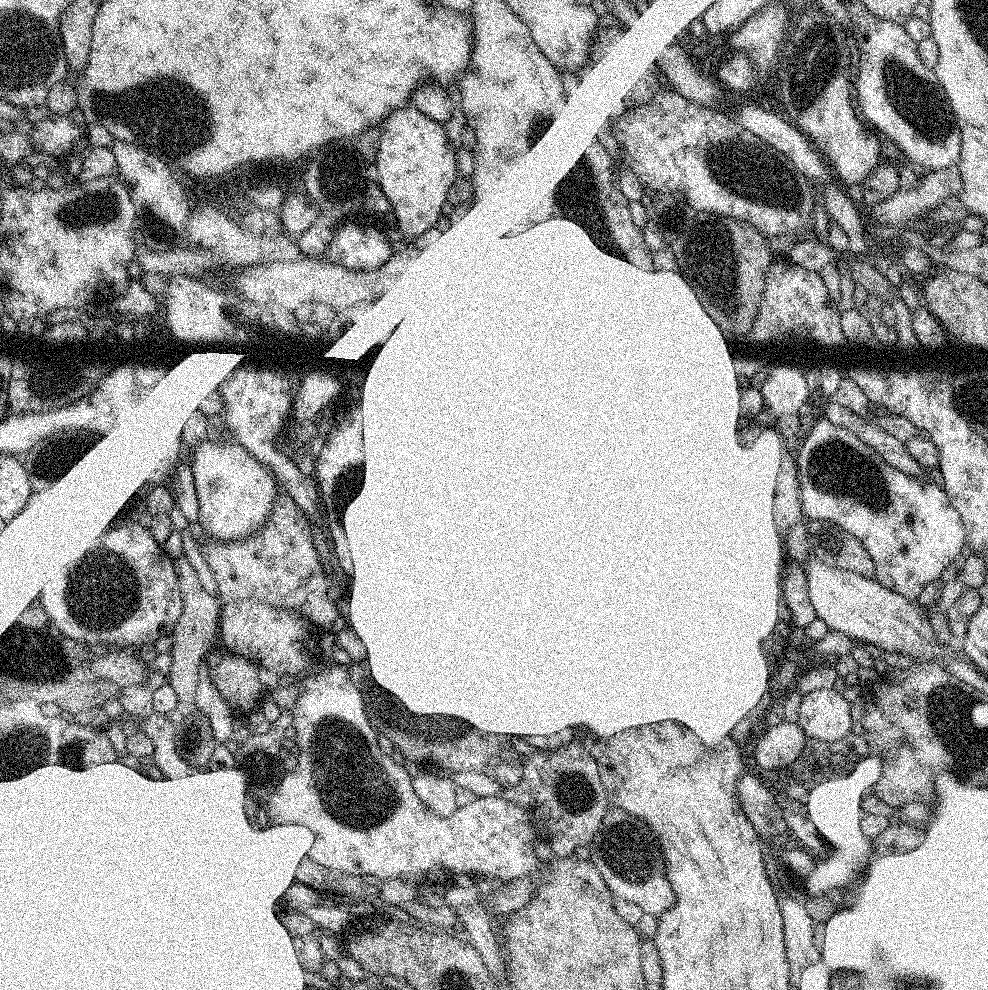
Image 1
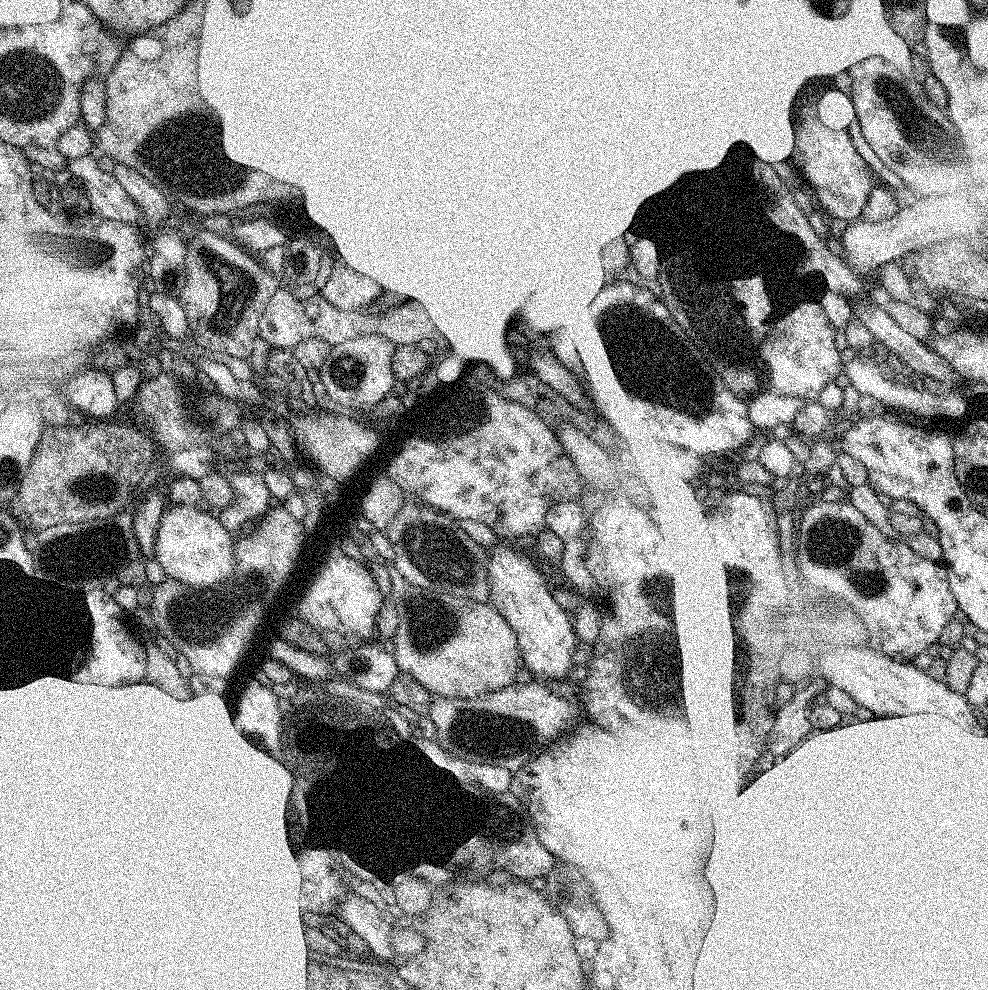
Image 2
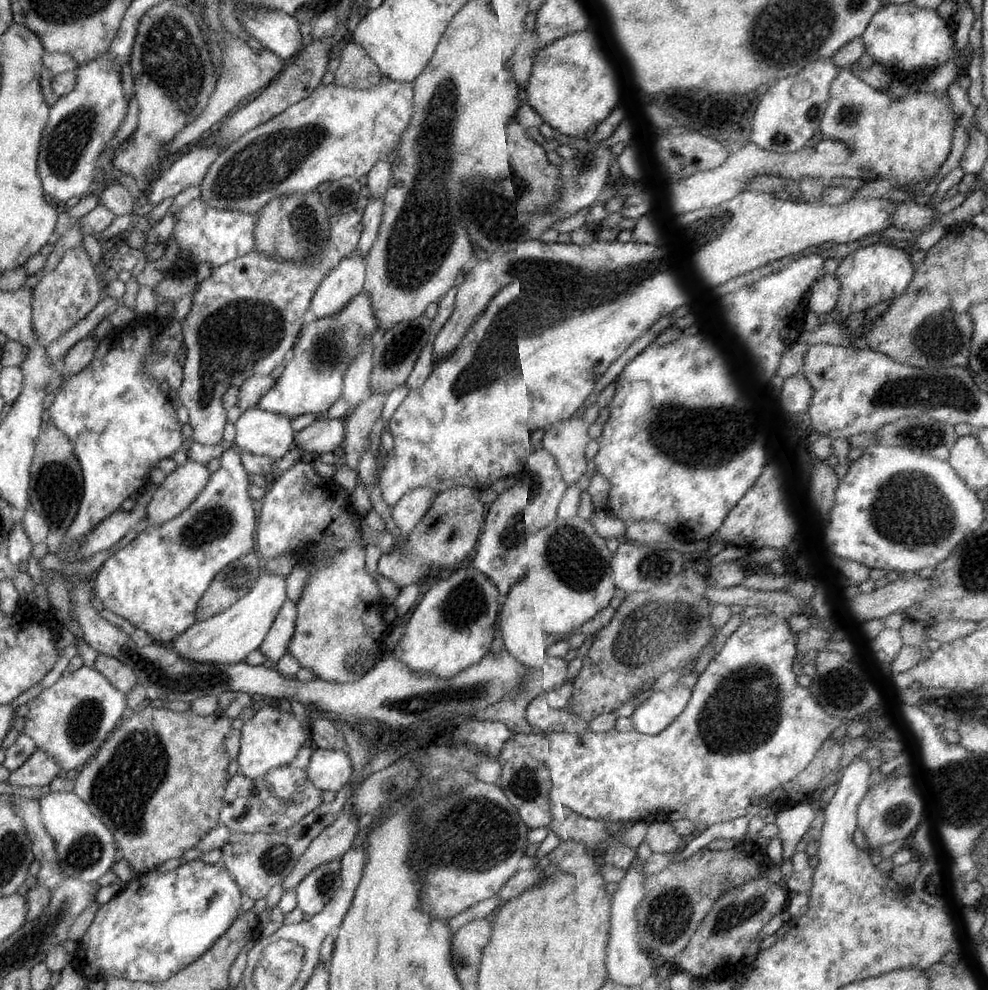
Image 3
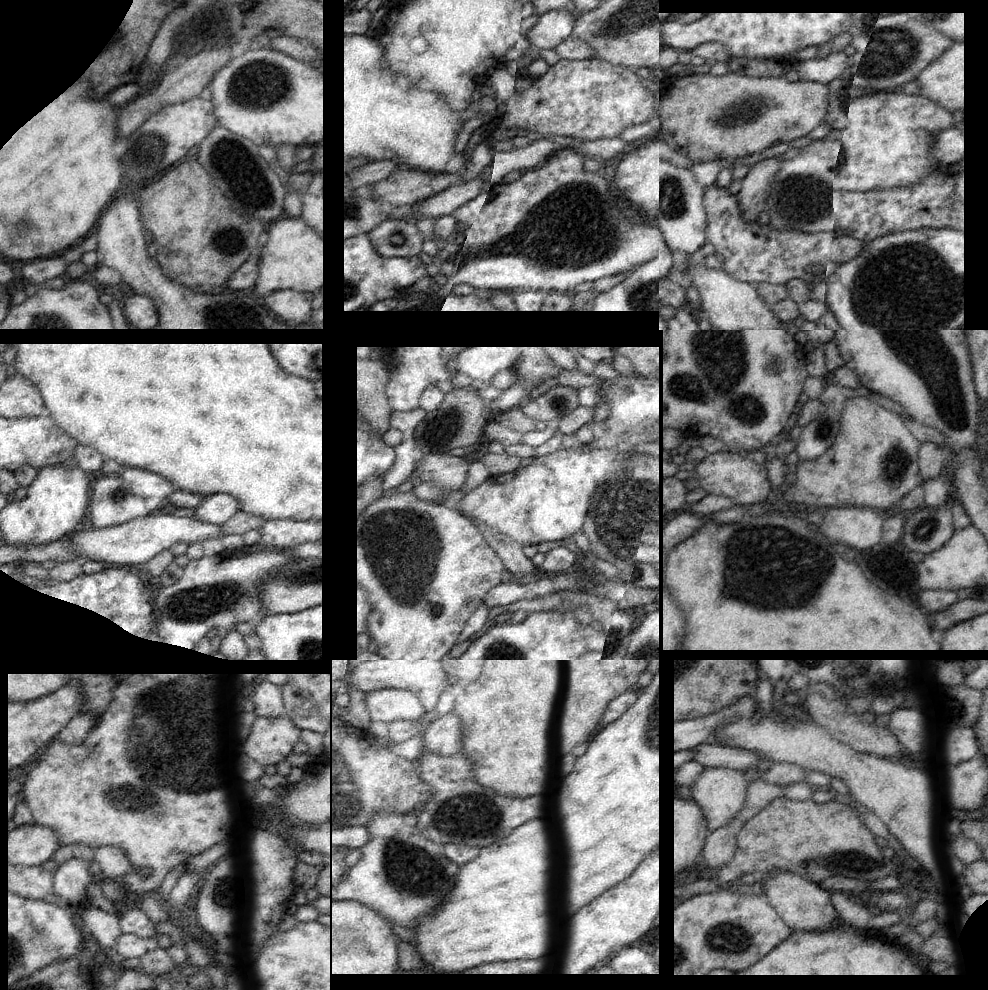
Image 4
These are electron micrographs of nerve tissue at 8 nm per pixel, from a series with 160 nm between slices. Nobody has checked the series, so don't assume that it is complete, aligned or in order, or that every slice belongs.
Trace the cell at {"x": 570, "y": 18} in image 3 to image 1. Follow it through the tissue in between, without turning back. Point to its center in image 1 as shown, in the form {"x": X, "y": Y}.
{"x": 430, "y": 99}

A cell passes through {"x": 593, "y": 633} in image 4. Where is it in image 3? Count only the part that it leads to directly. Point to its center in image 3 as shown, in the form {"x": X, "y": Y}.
{"x": 682, "y": 441}

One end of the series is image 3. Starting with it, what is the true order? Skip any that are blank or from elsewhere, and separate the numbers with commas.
3, 1, 2, 4

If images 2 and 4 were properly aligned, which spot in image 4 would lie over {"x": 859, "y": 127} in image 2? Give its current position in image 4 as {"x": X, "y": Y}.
{"x": 658, "y": 243}

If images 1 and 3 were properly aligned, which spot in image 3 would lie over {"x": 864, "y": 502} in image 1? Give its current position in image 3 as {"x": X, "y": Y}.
{"x": 200, "y": 555}

